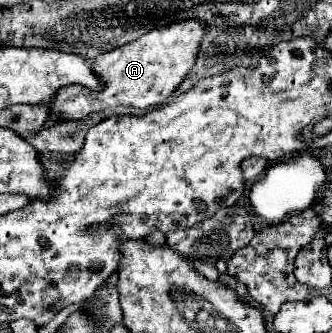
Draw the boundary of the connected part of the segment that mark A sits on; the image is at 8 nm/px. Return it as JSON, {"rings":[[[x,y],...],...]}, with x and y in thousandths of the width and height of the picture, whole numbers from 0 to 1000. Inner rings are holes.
{"rings":[[[581,57],[533,63],[521,75],[467,81],[413,123],[395,123],[370,141],[352,141],[316,165],[280,177],[280,219],[310,243],[304,273],[262,273],[250,261],[214,255],[178,267],[178,279],[142,309],[154,315],[154,351],[178,363],[238,363],[274,339],[310,327],[395,315],[407,327],[443,327],[455,315],[485,315],[497,297],[539,261],[569,207],[581,201],[587,171],[599,165],[599,129],[617,105],[617,75]]]}

